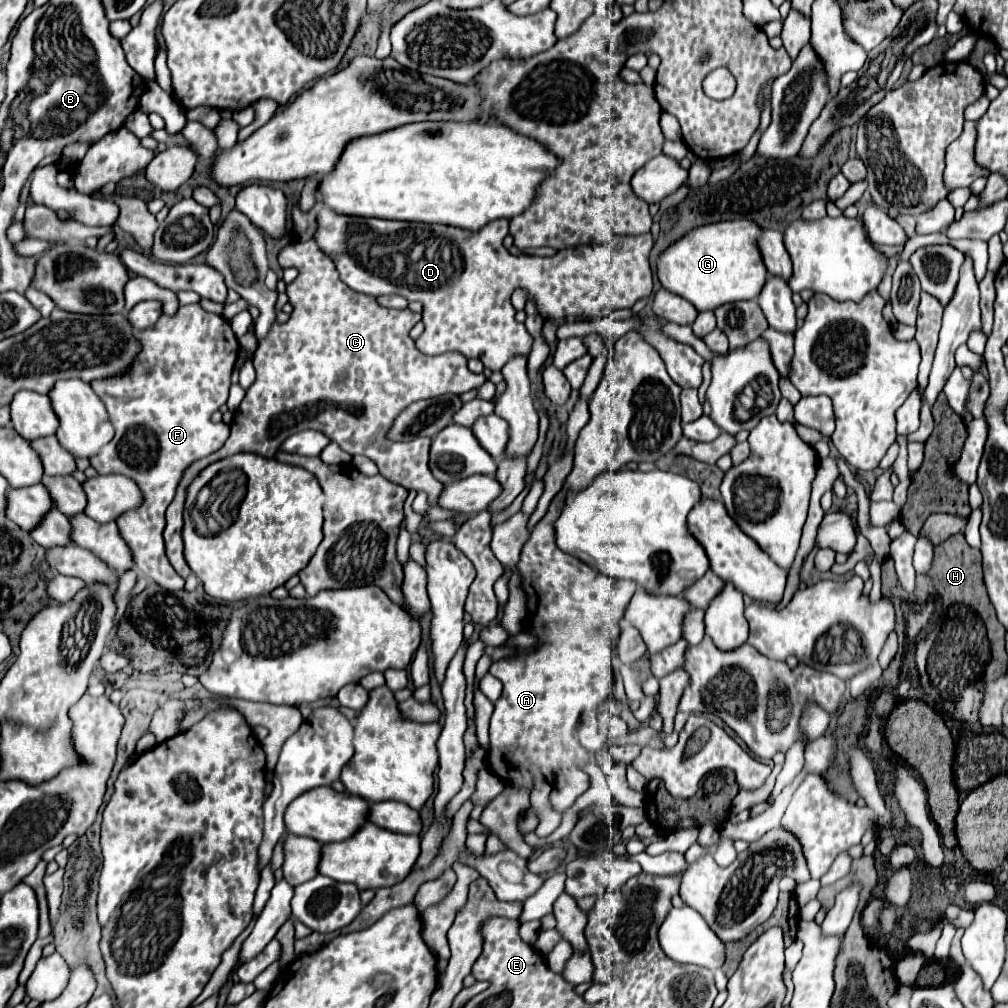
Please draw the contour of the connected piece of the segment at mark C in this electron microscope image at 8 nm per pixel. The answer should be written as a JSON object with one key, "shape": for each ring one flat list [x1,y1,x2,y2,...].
{"shape":[[316,241,306,243,290,243,286,245,280,255,278,263,282,267,296,267,298,277,288,285,286,295,290,297,290,303,294,307,290,319,286,323,274,323,268,337,260,341,258,351,254,355,254,369,256,369,256,381,246,391,246,397,238,411,234,413,232,433,224,447,220,447,216,453,202,457,194,461,186,473,182,475,182,481,176,489,174,501,166,509,166,529,164,529,164,541,166,541,166,555,176,569,180,577,188,577,192,571,186,565,186,559,182,555,182,511,184,511,184,499,186,499,186,487,190,481,210,463,224,459,234,453,258,453,264,457,274,457,282,441,290,433,298,433,304,429,316,429,328,435,330,441,338,443,346,453,350,455,366,455,372,461,376,461,380,475,386,477,392,483,398,483,402,487,412,487,416,491,426,491,430,507,438,507,438,493,442,493,444,485,430,473,430,437,414,439,414,441,390,441,390,425,394,425,396,415,402,413,412,401,418,399,430,399,444,393,456,393,462,395,474,387,480,387,486,377,474,375,466,367,466,357,462,353,446,353,428,357,422,355,414,341,408,337,408,331,420,321,420,313,414,313,410,309,386,309,376,303,374,297,362,295,352,291,348,285,344,285,338,277,338,269,322,249,318,249]]}

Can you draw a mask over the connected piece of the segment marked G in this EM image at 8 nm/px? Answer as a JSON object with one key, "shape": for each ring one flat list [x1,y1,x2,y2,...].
{"shape":[[734,219,734,221,720,221,714,225,704,225,690,231,686,237,670,245,658,259,658,279,666,291,676,293,688,299,698,311,716,309,718,305,726,305,730,301,750,301,758,299,762,285,766,285,766,265,762,261,762,253,758,253,758,237,762,235,760,225,754,225,750,219]]}

